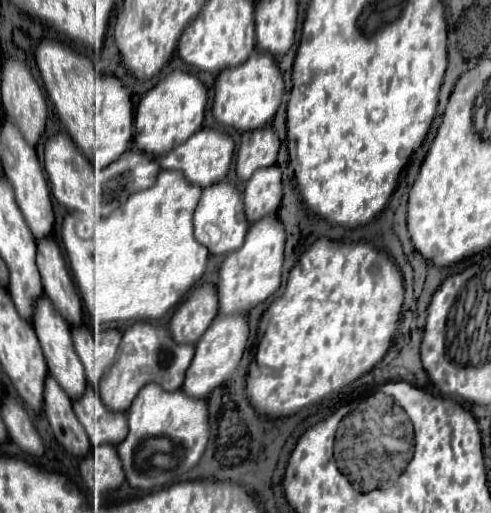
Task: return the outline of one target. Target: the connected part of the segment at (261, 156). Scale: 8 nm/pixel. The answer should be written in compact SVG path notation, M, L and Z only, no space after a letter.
M268 126L268 130L260 130L260 134L244 134L236 156L236 176L242 182L248 182L254 172L274 166L278 148L280 140L272 126Z

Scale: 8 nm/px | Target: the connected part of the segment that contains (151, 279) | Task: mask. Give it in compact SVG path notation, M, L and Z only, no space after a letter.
M160 170L156 182L150 188L144 188L132 198L128 198L116 212L106 218L98 218L94 224L92 238L80 238L78 222L80 214L66 214L62 222L60 242L64 246L68 268L72 278L78 280L78 292L88 316L90 326L100 326L108 322L126 322L126 320L158 320L168 314L192 286L200 282L206 272L208 250L194 238L194 210L202 190L196 186L184 186L184 178L174 170Z

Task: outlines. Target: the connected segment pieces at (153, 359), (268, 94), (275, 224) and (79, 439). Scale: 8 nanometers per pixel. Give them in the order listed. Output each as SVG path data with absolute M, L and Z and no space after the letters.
M136 322L122 336L116 366L112 366L112 370L104 376L104 382L100 384L100 396L110 412L126 412L136 394L150 382L160 382L160 386L168 392L178 390L184 382L184 374L192 362L192 356L194 346L176 344L164 326Z
M252 54L244 66L236 66L236 70L224 70L220 78L216 80L216 96L212 114L214 120L226 128L234 128L238 132L254 132L264 126L268 126L282 102L284 94L284 80L276 66L274 58L268 58L268 54Z
M278 216L262 218L260 222L256 222L256 226L248 228L244 246L238 252L228 254L220 266L220 276L216 284L220 298L220 308L218 308L220 314L246 316L256 304L262 304L280 288L284 246L286 246L286 232Z
M52 376L46 378L46 386L44 386L44 412L56 440L70 454L82 458L90 452L88 436L84 434L84 428L80 426L78 418L72 412L70 398L64 394L64 390L58 386L58 382Z

